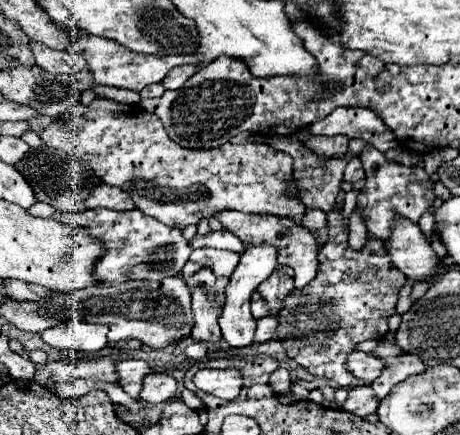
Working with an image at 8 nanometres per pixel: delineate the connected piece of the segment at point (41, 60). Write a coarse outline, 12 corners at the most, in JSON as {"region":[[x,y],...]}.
{"region":[[35,40],[29,46],[37,66],[47,72],[75,74],[87,68],[81,54],[53,50]]}

